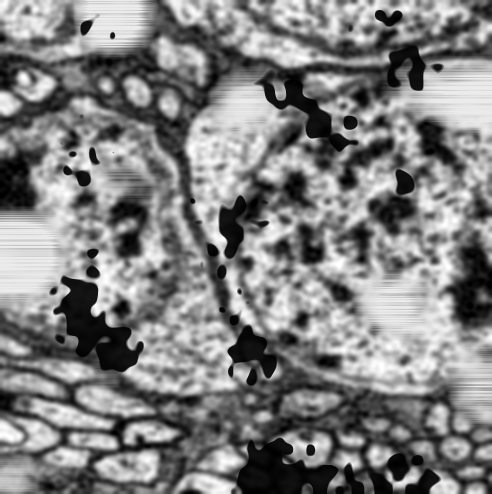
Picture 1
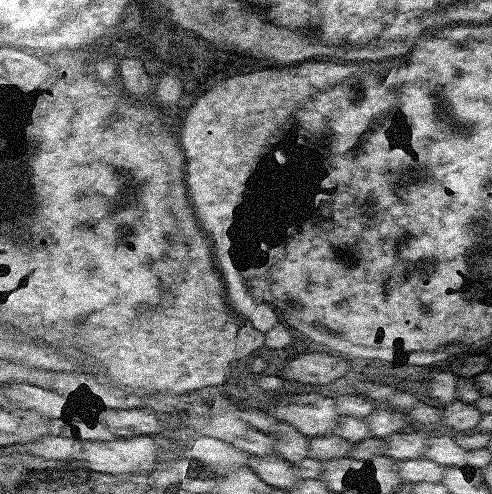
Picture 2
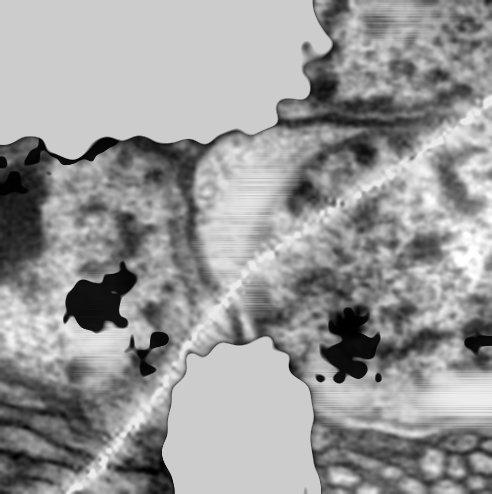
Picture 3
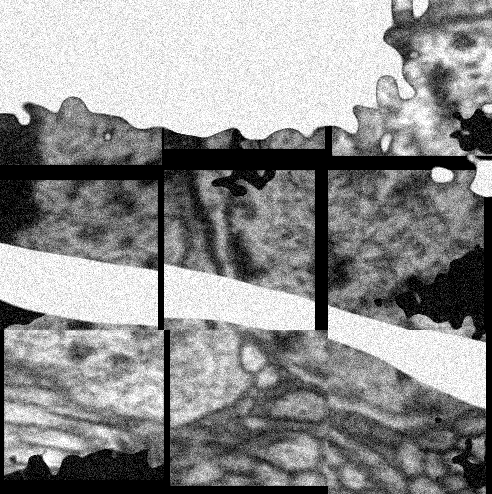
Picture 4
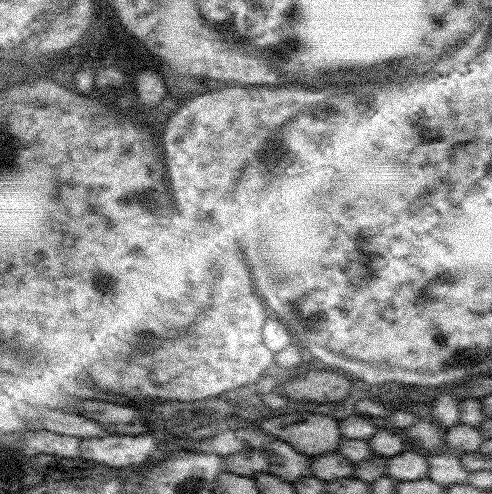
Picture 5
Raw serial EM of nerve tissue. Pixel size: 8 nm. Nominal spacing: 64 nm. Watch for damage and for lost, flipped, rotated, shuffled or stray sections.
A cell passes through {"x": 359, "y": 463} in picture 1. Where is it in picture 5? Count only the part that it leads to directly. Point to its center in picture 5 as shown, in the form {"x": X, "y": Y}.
{"x": 356, "y": 451}

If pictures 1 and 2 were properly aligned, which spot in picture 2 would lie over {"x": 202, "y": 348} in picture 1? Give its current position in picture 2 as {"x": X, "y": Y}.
{"x": 200, "y": 339}

